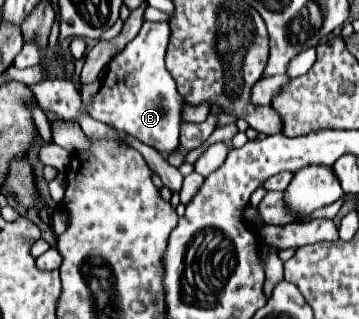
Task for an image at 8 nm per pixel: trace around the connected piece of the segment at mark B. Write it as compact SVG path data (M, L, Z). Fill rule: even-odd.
M144 22L138 36L126 44L126 48L108 64L108 72L102 80L102 88L94 96L90 116L134 136L142 144L156 148L158 152L172 152L178 148L180 110L182 96L176 90L176 82L164 66L164 54L170 38L168 22Z

